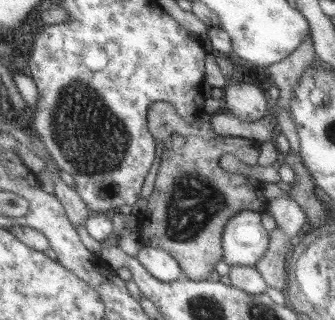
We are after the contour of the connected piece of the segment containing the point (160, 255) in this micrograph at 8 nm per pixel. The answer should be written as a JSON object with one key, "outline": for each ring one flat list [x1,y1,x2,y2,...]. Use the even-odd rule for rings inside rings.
{"outline":[[143,244,137,258,152,275,162,282,182,281,187,277,175,256,159,247]]}

